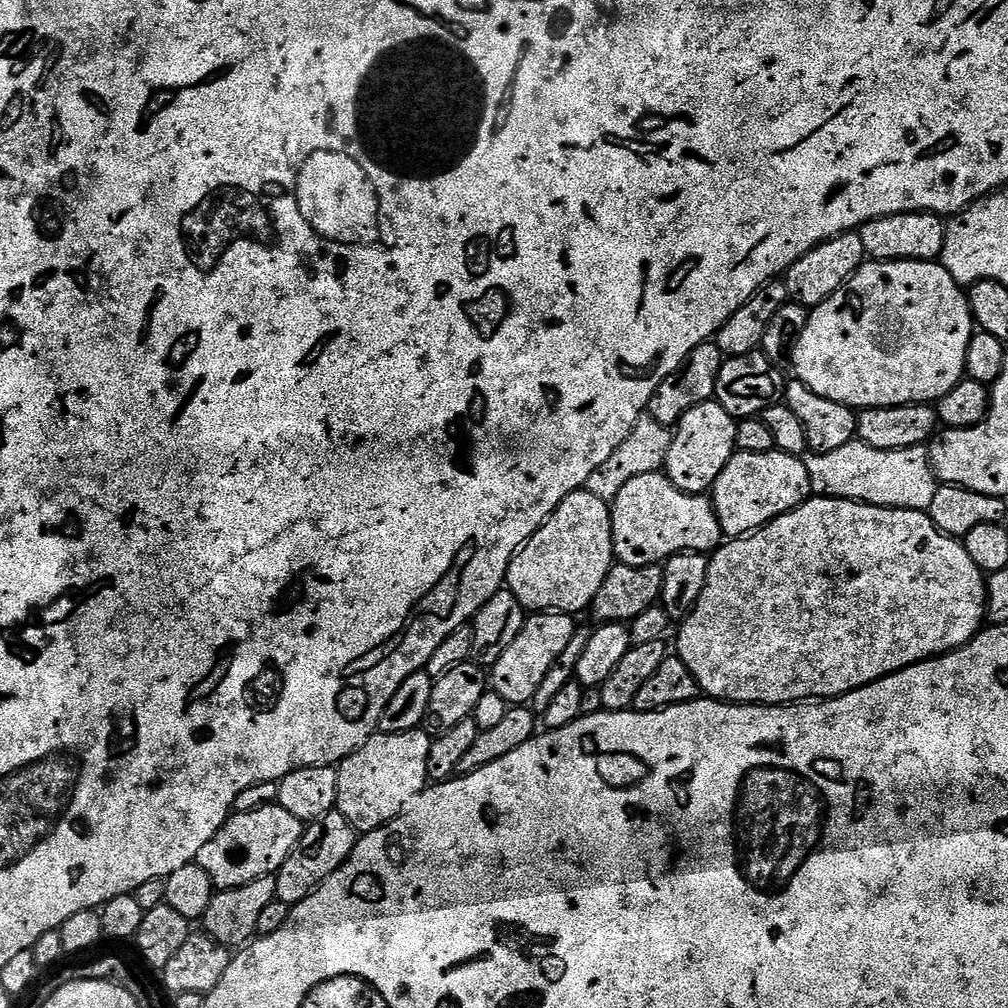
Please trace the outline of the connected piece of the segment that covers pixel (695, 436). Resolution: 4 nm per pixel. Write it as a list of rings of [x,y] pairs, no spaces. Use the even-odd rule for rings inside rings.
[[[715,399],[702,402],[694,410],[688,410],[686,414],[682,414],[680,421],[674,425],[670,454],[666,454],[666,462],[663,467],[670,482],[674,482],[674,486],[678,486],[678,490],[689,492],[695,496],[707,493],[712,489],[716,484],[718,474],[722,474],[722,470],[726,470],[726,462],[730,462],[730,458],[738,450],[736,447],[737,423],[737,417],[729,414],[723,406],[716,403]]]

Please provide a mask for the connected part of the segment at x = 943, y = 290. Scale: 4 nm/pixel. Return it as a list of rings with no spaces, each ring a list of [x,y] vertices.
[[[868,260],[848,279],[844,287],[839,288],[826,302],[817,308],[811,309],[806,322],[806,330],[802,330],[802,338],[794,346],[790,357],[790,365],[794,371],[795,379],[801,380],[814,394],[822,394],[822,398],[830,398],[830,402],[842,402],[853,410],[866,408],[889,408],[903,404],[932,404],[941,400],[958,382],[965,379],[964,363],[966,350],[970,346],[970,338],[974,331],[972,311],[968,305],[965,289],[944,269],[943,264],[930,260]]]

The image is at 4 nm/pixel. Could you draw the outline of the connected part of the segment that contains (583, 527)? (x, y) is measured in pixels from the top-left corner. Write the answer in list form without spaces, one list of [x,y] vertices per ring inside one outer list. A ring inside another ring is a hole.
[[[586,490],[567,496],[550,518],[517,552],[508,567],[507,591],[518,598],[518,602],[529,613],[538,612],[576,612],[587,613],[594,602],[594,594],[598,594],[602,581],[614,563],[612,551],[612,510],[609,501],[598,498]]]

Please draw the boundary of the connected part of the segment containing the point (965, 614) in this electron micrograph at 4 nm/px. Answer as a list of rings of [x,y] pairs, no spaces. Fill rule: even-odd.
[[[813,495],[792,511],[782,514],[777,520],[771,520],[763,528],[757,528],[755,532],[743,537],[732,538],[721,543],[715,552],[711,553],[708,562],[708,573],[706,574],[706,586],[694,606],[694,610],[688,615],[688,619],[679,625],[680,628],[680,648],[678,655],[686,666],[690,666],[690,674],[698,682],[701,693],[705,697],[713,700],[722,700],[730,704],[798,704],[801,702],[823,702],[832,699],[834,696],[845,696],[848,692],[858,690],[867,684],[873,684],[876,680],[881,680],[884,676],[889,676],[895,672],[901,672],[903,668],[909,668],[915,664],[921,664],[923,660],[930,660],[933,656],[942,656],[946,652],[953,652],[956,648],[963,648],[969,644],[976,636],[976,633],[986,624],[986,574],[978,566],[974,566],[974,558],[966,554],[963,543],[957,537],[945,536],[934,526],[934,522],[929,518],[927,511],[915,512],[909,508],[879,508],[873,504],[860,504],[856,500],[834,500],[831,496]]]

